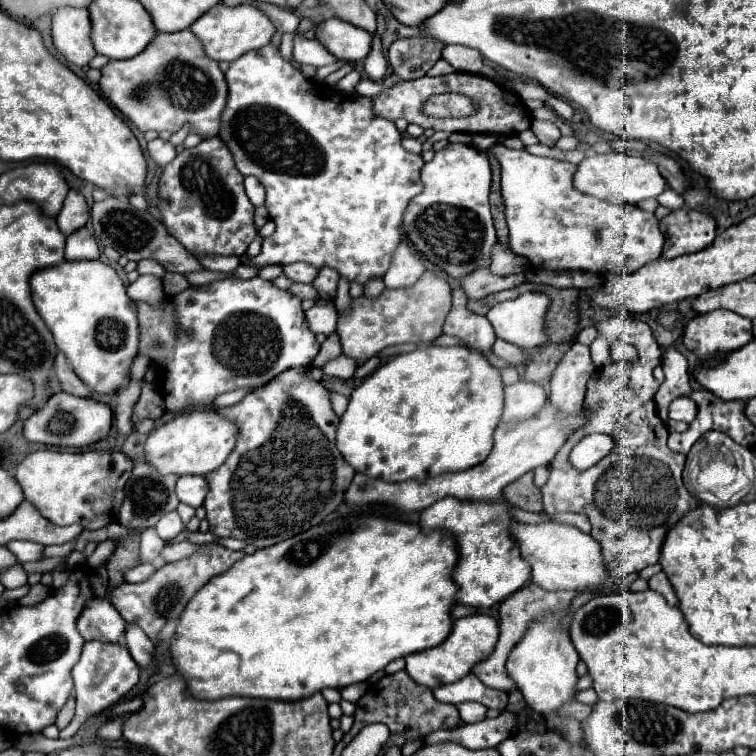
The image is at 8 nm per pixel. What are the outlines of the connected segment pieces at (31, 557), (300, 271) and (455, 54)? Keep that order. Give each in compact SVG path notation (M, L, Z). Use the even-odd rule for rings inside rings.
M9 541L7 547L13 551L13 555L19 557L21 563L39 561L41 559L41 551L43 551L43 545L31 543L31 541Z
M291 263L283 267L283 273L291 279L291 281L299 281L299 283L313 283L313 279L317 277L317 267L307 265L307 263Z
M447 45L441 55L457 71L481 73L481 69L483 69L483 57L475 49L469 49L469 47L463 47L463 45Z

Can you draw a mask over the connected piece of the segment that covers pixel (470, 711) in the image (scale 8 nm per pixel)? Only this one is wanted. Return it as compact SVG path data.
M461 703L461 705L457 705L457 709L461 713L463 723L477 723L487 717L487 707L479 705L479 703Z

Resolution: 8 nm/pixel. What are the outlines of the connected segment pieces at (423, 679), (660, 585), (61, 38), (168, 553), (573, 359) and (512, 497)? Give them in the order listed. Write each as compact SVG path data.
M471 615L471 617L461 617L455 621L451 635L437 647L433 649L425 649L413 655L405 657L405 671L411 675L411 679L415 683L421 683L423 687L435 689L441 683L455 683L459 679L463 679L465 675L469 675L475 667L475 663L481 663L487 659L487 655L491 655L491 651L495 649L499 639L499 625L493 617L487 615Z
M665 573L653 575L653 577L649 579L649 589L661 593L661 595L667 599L667 603L677 605L677 595L675 595L675 591L673 591L673 587L671 587L671 583L669 583L669 579L667 579Z
M59 9L53 15L51 37L55 49L69 61L79 67L87 65L97 53L89 39L91 21L87 9Z
M185 539L185 541L175 543L175 545L171 545L171 547L163 547L161 557L163 557L165 561L179 561L179 559L187 559L187 557L193 555L199 547L201 547L201 545L193 545L193 543L189 543L189 541Z
M573 343L551 375L549 401L565 413L575 413L587 391L587 383L595 371L587 345Z
M525 473L523 477L519 477L517 481L509 483L503 489L503 495L509 503L531 511L531 513L541 513L543 505L541 505L541 493L539 487L533 483L533 473Z

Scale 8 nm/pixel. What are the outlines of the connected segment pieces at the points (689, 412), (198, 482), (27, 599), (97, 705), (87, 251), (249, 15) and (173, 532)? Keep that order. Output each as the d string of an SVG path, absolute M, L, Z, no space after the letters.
M677 397L669 405L669 419L692 422L697 414L697 407L689 397Z
M185 475L177 481L177 497L181 503L191 505L193 509L201 507L207 495L207 479L205 477L193 477L193 475Z
M31 585L29 587L29 593L23 597L23 599L19 599L19 605L35 605L35 603L39 603L39 601L43 601L47 595L49 595L49 591L51 589L47 589L45 585Z
M87 641L81 653L81 659L77 661L77 665L73 667L73 681L75 681L75 699L79 699L77 703L77 713L75 719L69 723L67 729L61 731L59 739L71 739L75 735L75 731L79 729L79 725L91 717L97 715L105 709L109 709L111 705L115 705L121 697L125 697L139 681L139 665L133 661L133 657L129 655L127 647L121 643L101 643L101 641Z
M81 227L73 235L67 237L67 247L65 247L65 259L67 261L91 261L99 259L99 245L93 239L93 235Z
M221 3L207 11L205 15L201 15L189 29L201 41L205 53L215 61L235 61L239 55L251 49L261 49L263 45L269 43L271 35L275 33L273 23L255 5L227 7Z
M173 511L173 513L167 513L167 515L155 525L155 529L157 529L157 533L159 533L159 537L161 537L163 541L169 541L169 539L177 537L177 535L183 531L183 523L181 523L179 515Z

